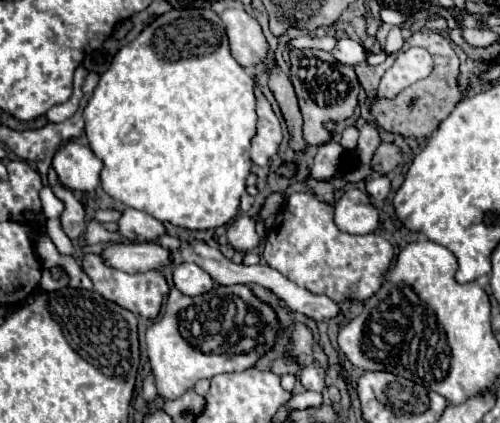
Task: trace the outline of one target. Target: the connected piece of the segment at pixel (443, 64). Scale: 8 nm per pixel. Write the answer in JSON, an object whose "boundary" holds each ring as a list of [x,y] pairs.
{"boundary":[[[428,30],[414,32],[408,38],[408,42],[412,42],[412,46],[424,46],[434,56],[434,70],[428,78],[418,80],[416,84],[404,88],[392,100],[378,96],[378,84],[380,84],[384,72],[394,64],[398,54],[390,54],[386,58],[386,62],[378,64],[378,66],[358,64],[354,70],[362,78],[362,88],[366,92],[366,104],[368,104],[370,112],[374,114],[374,120],[380,128],[384,128],[386,132],[392,132],[392,134],[402,134],[402,136],[412,136],[412,138],[428,138],[438,128],[438,124],[452,112],[456,102],[464,96],[464,92],[458,88],[458,56],[452,50],[450,42],[442,34],[436,34],[436,32],[428,32]]]}

